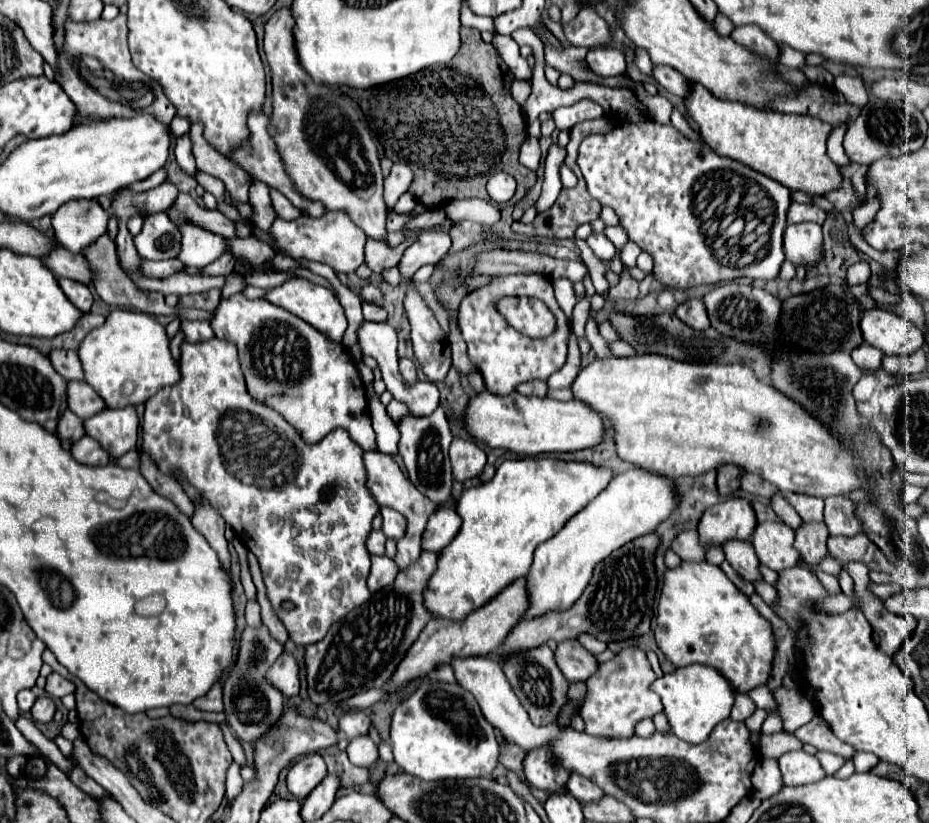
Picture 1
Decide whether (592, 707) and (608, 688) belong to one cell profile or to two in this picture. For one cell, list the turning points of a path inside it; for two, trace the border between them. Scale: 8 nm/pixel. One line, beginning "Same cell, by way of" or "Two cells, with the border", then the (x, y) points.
Same cell, by way of (596, 696)

